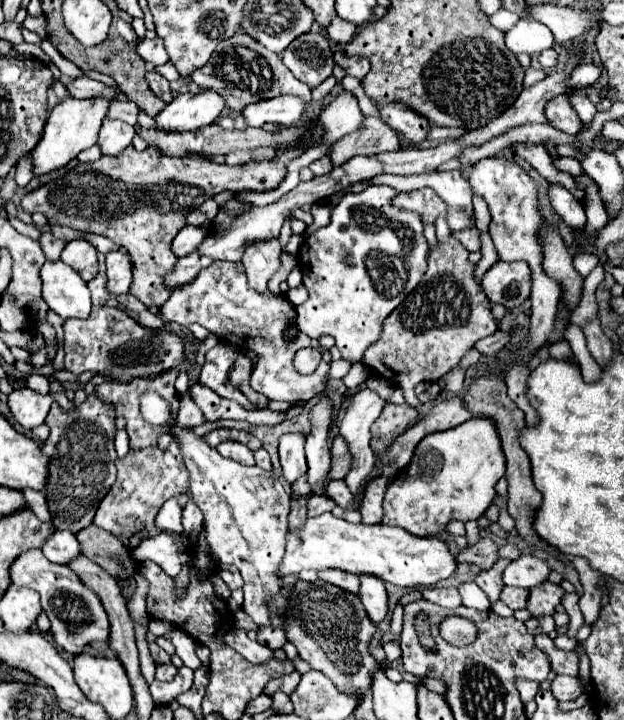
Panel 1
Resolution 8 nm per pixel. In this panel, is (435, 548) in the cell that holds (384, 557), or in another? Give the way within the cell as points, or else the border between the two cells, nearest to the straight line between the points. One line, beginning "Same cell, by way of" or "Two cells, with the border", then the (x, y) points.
Same cell, by way of (402, 569), (420, 565)

